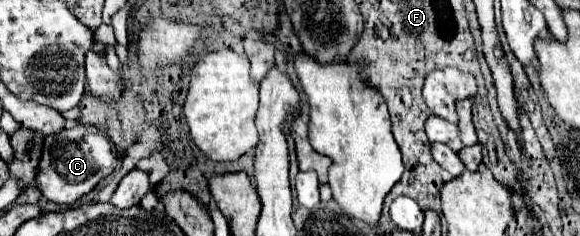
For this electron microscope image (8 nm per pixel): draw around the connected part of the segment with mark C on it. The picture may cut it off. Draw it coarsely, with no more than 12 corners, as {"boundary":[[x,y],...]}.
{"boundary":[[76,124],[44,138],[38,190],[74,204],[116,166],[112,140]]}

